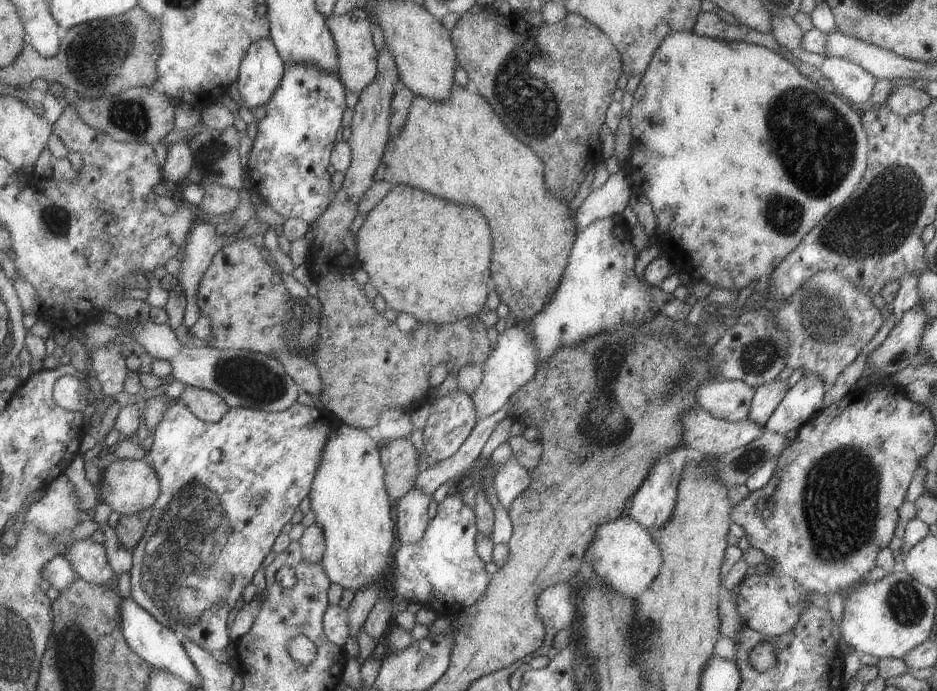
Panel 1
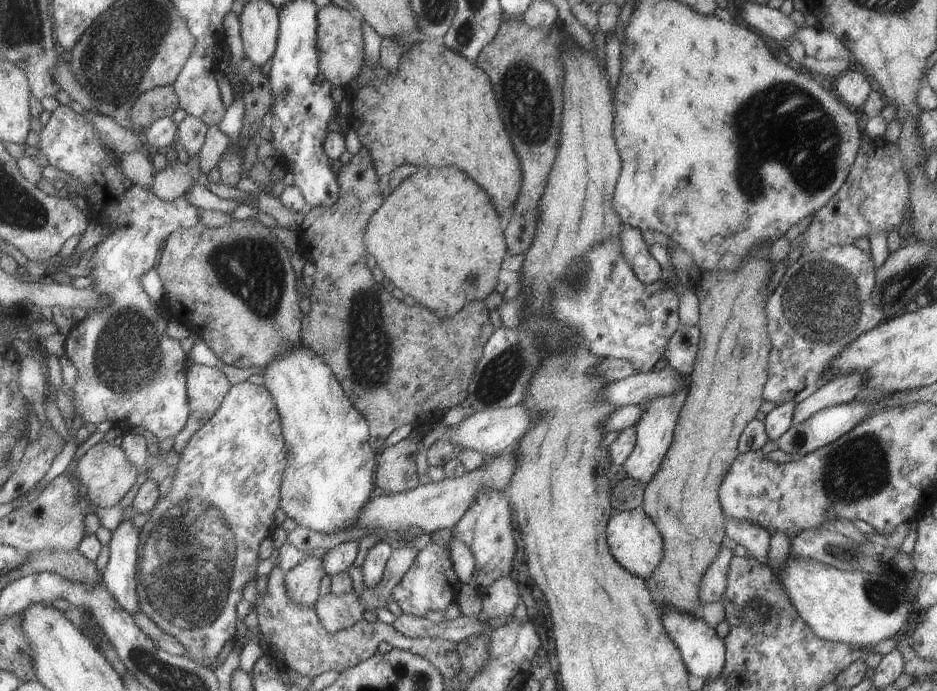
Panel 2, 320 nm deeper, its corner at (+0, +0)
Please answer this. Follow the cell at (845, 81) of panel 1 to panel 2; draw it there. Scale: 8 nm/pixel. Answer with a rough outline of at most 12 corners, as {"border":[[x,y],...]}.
{"border":[[860,67],[832,79],[835,96],[860,110],[874,87]]}

